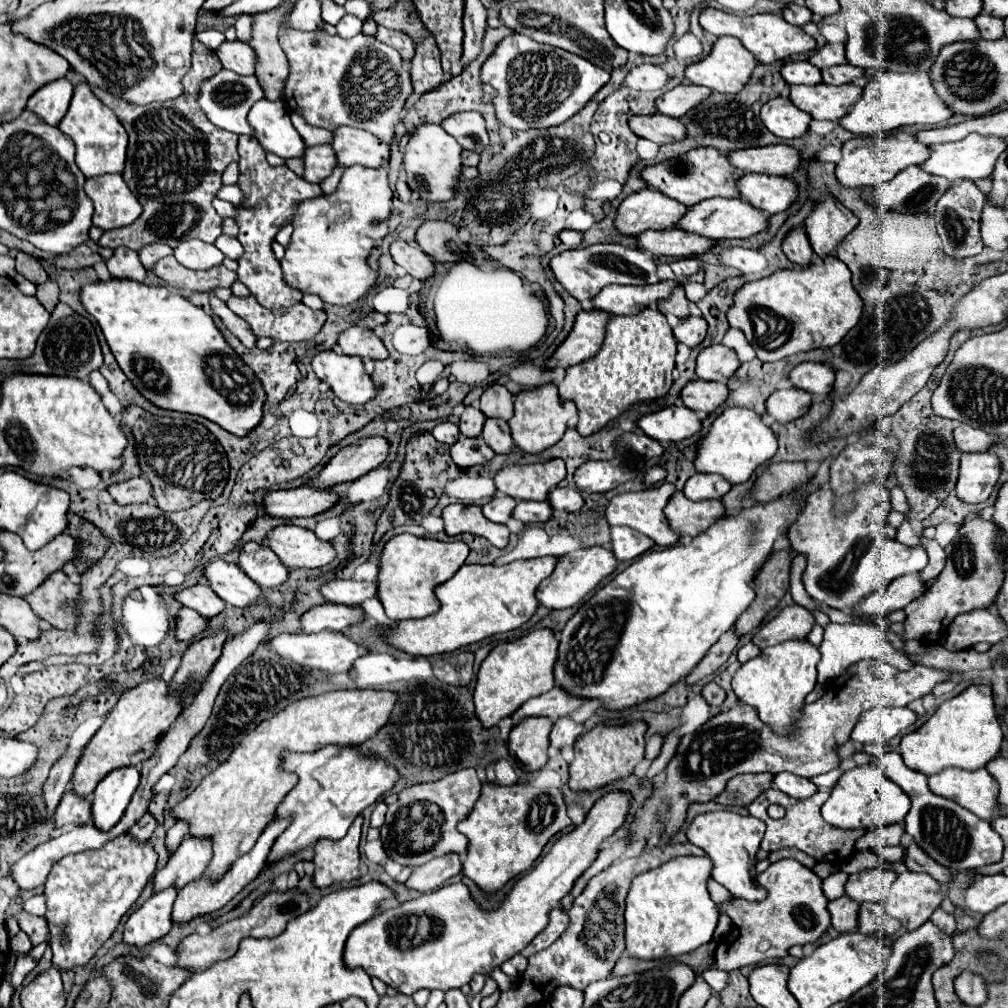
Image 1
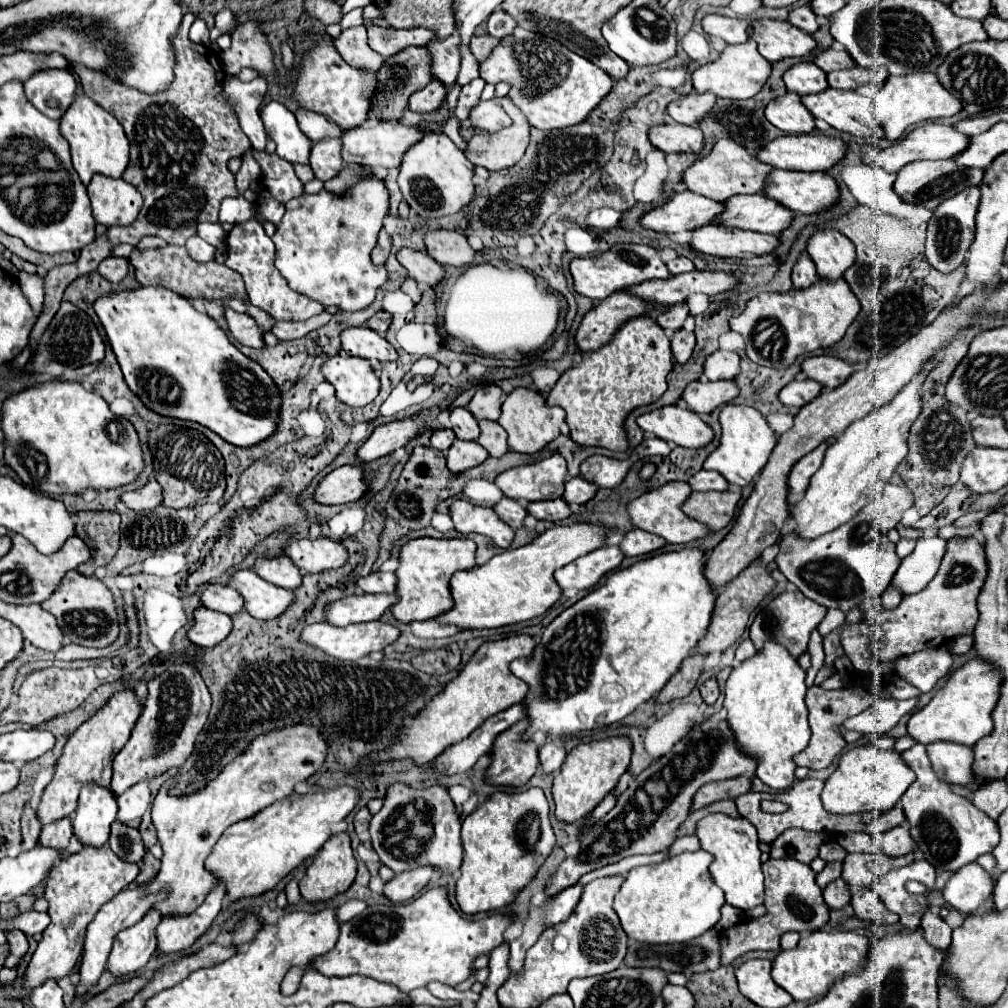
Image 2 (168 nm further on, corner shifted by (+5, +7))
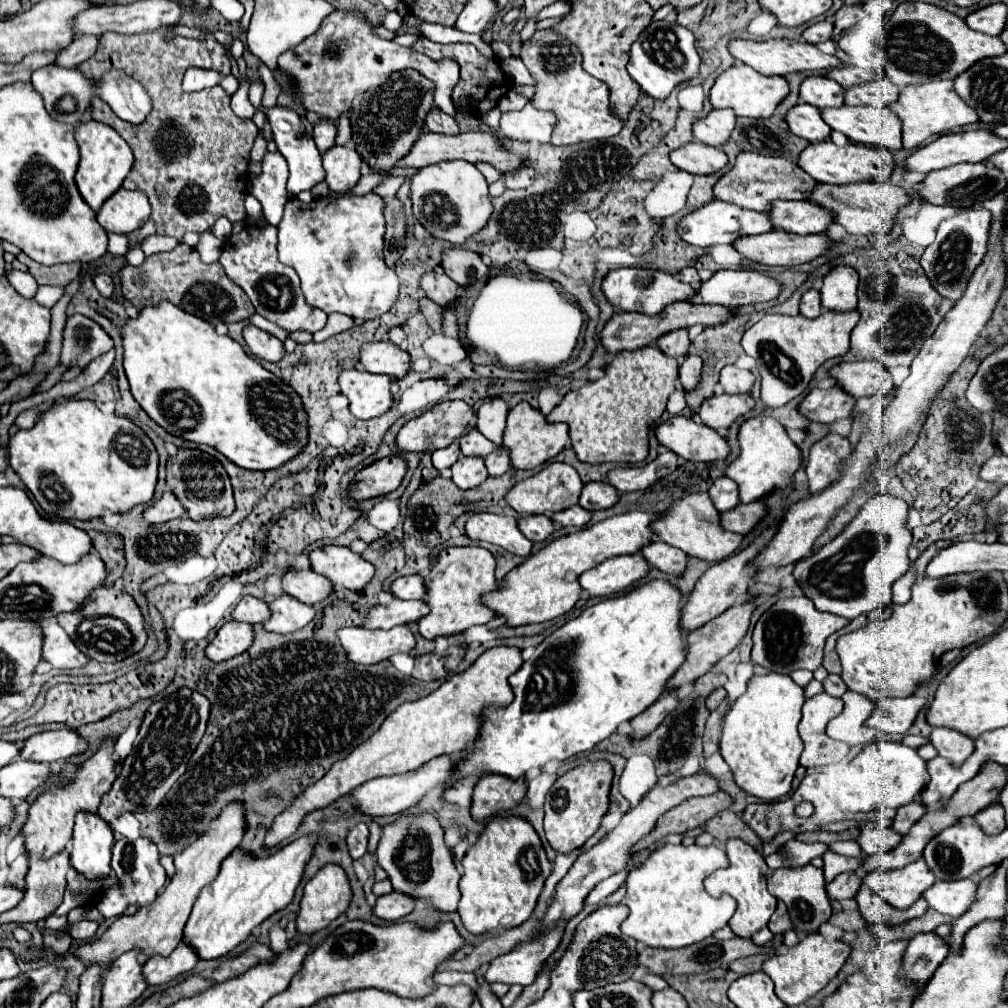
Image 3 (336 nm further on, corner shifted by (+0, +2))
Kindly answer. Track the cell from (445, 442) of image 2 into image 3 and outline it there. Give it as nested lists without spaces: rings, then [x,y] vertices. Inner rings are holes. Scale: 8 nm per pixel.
[[[451,444],[447,448],[441,448],[441,450],[435,450],[433,452],[433,466],[441,472],[449,466],[453,466],[453,462],[459,458],[459,446],[457,444]]]

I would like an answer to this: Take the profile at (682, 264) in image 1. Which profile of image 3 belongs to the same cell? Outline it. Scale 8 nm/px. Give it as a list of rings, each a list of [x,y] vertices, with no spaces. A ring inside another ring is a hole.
[[[685,268],[685,270],[681,270],[681,272],[677,274],[677,278],[679,278],[681,282],[693,284],[693,286],[699,286],[699,284],[701,284],[701,278],[699,278],[699,274],[697,274],[695,268]]]

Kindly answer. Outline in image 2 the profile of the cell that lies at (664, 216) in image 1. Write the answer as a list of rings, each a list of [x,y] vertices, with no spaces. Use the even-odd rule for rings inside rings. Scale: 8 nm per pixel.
[[[680,191],[672,193],[662,205],[646,211],[640,217],[640,225],[660,233],[692,231],[696,227],[714,223],[720,211],[722,205],[716,201],[692,191]]]

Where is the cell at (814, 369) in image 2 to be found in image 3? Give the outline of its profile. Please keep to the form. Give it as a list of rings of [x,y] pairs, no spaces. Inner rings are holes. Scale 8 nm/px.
[[[875,360],[843,362],[831,370],[839,386],[855,398],[889,396],[893,392],[893,378],[889,370]]]

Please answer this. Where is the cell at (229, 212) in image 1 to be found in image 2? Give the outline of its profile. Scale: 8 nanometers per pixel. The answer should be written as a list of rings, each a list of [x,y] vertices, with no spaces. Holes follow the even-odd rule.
[[[242,195],[238,197],[226,197],[220,205],[220,223],[240,223],[256,215],[256,205],[246,201]]]

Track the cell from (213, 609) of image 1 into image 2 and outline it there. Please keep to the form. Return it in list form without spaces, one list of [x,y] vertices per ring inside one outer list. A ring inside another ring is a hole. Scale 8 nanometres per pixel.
[[[216,583],[206,585],[206,589],[200,593],[200,601],[204,607],[226,615],[234,615],[244,609],[242,597],[238,595],[238,591],[230,589],[230,585],[216,585]]]

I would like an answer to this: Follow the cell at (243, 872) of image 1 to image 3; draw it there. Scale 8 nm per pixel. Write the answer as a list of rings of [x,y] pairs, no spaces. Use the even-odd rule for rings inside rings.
[[[181,944],[177,946],[177,950],[173,950],[169,958],[163,958],[163,956],[149,958],[143,964],[143,978],[149,986],[163,986],[179,980],[181,974],[193,970],[195,964],[197,964],[195,950],[189,948],[187,944]]]

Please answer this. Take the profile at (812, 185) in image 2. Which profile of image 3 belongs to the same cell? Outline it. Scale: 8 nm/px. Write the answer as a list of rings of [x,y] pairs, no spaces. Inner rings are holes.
[[[859,182],[859,184],[847,184],[847,186],[831,186],[831,184],[819,184],[811,198],[813,202],[833,210],[835,214],[835,222],[839,222],[841,226],[845,226],[845,230],[849,234],[891,234],[893,224],[895,224],[895,216],[901,210],[901,206],[911,202],[911,196],[899,188],[893,186],[889,182]]]

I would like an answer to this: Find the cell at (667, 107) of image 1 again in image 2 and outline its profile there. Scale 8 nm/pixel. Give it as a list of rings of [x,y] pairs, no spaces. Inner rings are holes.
[[[688,93],[688,95],[682,95],[678,99],[674,99],[668,107],[666,107],[666,113],[678,121],[678,123],[684,123],[684,125],[698,125],[698,121],[714,107],[714,93]]]

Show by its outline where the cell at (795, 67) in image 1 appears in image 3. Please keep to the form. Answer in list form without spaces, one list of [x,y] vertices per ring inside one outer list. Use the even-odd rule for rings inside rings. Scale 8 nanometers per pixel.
[[[809,76],[801,84],[801,100],[821,110],[843,106],[843,94],[845,90],[837,82],[823,76]]]

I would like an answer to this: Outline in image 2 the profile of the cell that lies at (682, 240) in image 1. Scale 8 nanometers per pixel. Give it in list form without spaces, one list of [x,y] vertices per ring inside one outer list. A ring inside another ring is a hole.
[[[704,225],[704,229],[694,229],[692,239],[688,241],[690,249],[704,253],[704,255],[714,255],[714,257],[754,257],[754,255],[764,255],[770,253],[778,245],[776,235],[762,235],[754,231],[742,231],[742,229],[726,229],[718,225]]]

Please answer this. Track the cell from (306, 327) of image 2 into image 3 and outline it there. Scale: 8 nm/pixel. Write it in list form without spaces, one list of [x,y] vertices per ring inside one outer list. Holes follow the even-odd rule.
[[[331,314],[329,320],[327,320],[327,324],[325,324],[325,328],[321,328],[319,332],[313,334],[313,340],[315,342],[323,342],[323,340],[335,336],[335,334],[341,334],[341,332],[353,328],[353,326],[355,326],[355,320],[353,318],[343,316],[343,314]]]

